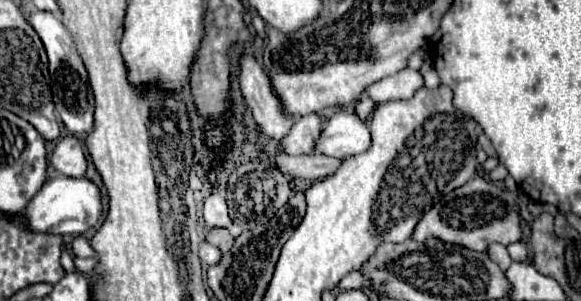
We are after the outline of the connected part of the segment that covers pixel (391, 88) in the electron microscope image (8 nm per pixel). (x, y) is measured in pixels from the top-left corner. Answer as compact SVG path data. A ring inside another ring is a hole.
M405 68L393 76L381 78L379 82L371 84L367 88L367 94L377 102L389 102L389 100L401 100L401 98L411 98L417 88L423 86L423 76L417 70Z

